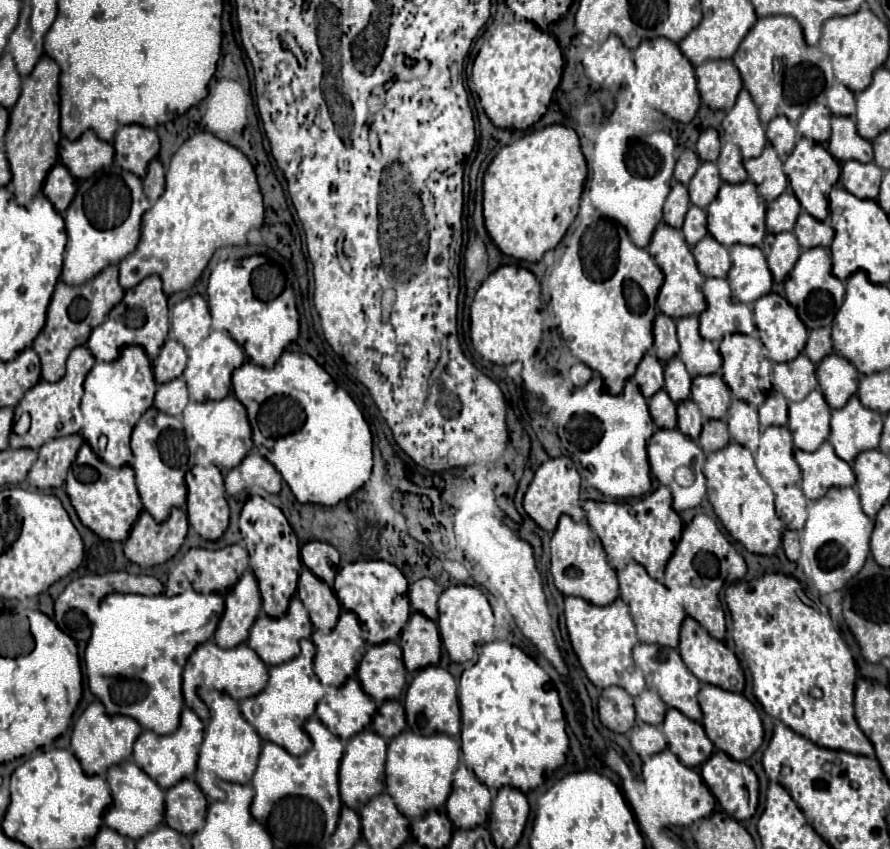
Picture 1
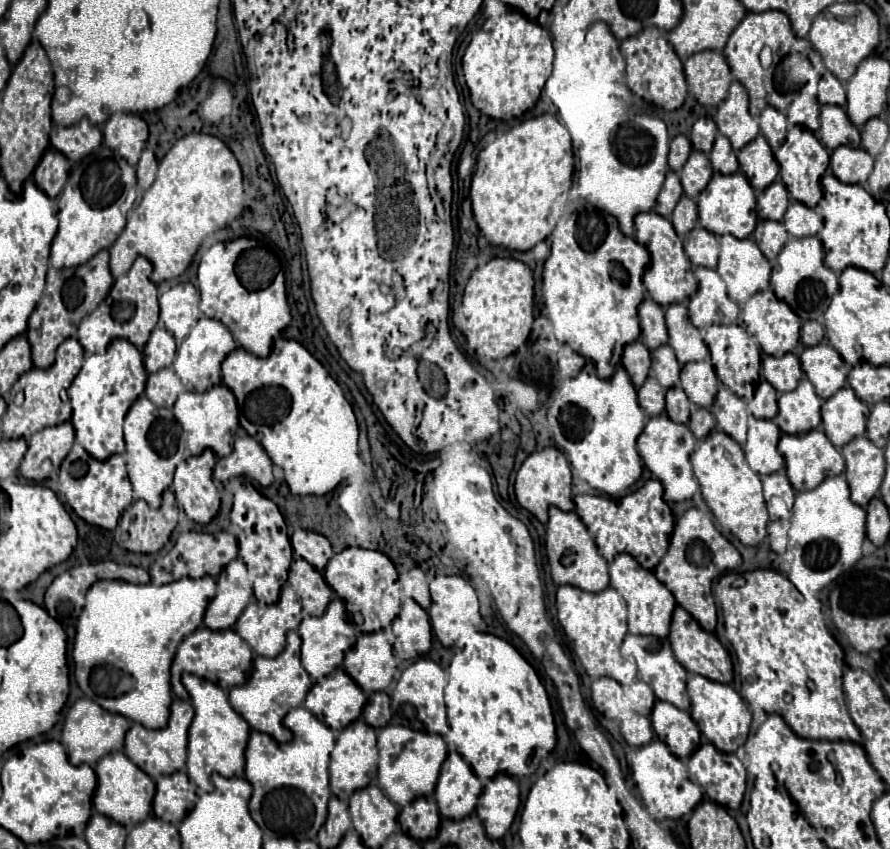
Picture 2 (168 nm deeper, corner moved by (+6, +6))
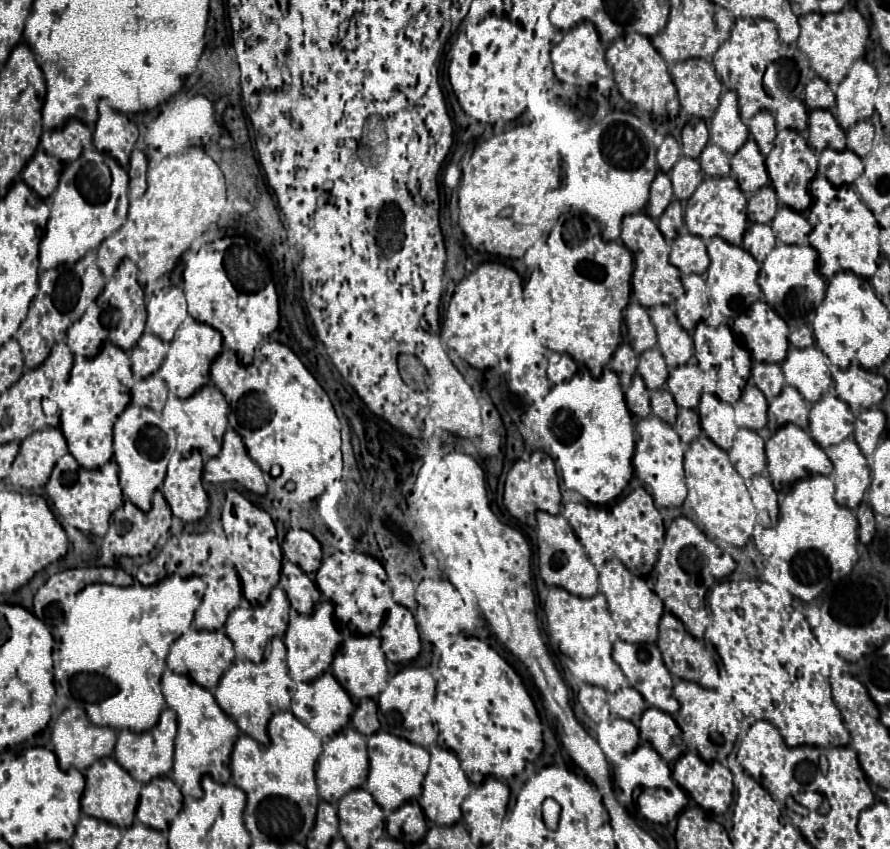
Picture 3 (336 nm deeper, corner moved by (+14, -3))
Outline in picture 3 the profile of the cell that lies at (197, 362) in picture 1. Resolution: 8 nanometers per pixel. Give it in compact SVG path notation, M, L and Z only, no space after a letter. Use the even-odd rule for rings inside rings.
M188 323L176 331L172 341L168 341L168 343L162 341L162 343L166 347L164 359L160 363L160 369L154 373L158 373L164 379L164 383L168 385L168 389L174 395L178 395L180 399L186 399L186 397L194 395L194 391L198 391L198 387L204 387L210 381L210 363L218 357L220 349L222 349L222 335L218 335L218 331L214 331L214 327L204 325L204 323Z

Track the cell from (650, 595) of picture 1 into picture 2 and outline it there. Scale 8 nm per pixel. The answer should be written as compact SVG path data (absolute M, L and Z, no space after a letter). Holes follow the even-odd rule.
M618 554L618 558L610 566L610 586L614 586L618 590L618 594L622 596L622 600L628 606L630 634L668 638L676 600L674 600L672 592L666 586L662 586L662 582L658 582L658 578L650 570L638 566L638 562L630 554Z

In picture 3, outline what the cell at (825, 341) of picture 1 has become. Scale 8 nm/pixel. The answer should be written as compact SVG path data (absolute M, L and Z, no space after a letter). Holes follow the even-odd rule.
M800 327L800 329L792 331L792 335L790 335L790 347L804 349L804 347L810 347L812 343L814 343L814 337L808 327Z

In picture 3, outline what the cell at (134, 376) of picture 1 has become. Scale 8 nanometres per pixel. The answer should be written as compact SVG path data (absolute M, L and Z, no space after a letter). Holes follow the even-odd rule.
M106 343L100 353L86 361L76 361L66 389L58 401L60 429L68 441L68 449L74 459L86 467L96 469L112 457L112 425L116 417L130 403L132 369L128 355L114 343Z

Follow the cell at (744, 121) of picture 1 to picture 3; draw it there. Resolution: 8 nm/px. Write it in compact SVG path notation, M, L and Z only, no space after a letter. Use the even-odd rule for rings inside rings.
M732 91L720 97L720 105L710 121L710 139L730 155L748 139L748 127L740 117L738 97Z

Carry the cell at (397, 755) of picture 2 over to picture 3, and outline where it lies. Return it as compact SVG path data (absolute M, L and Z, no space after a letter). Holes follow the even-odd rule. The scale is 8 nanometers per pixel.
M378 731L368 737L368 757L370 757L370 773L364 789L374 795L374 801L382 809L396 809L412 797L422 793L422 779L426 777L426 767L430 763L430 755L424 747L410 743L402 737Z

